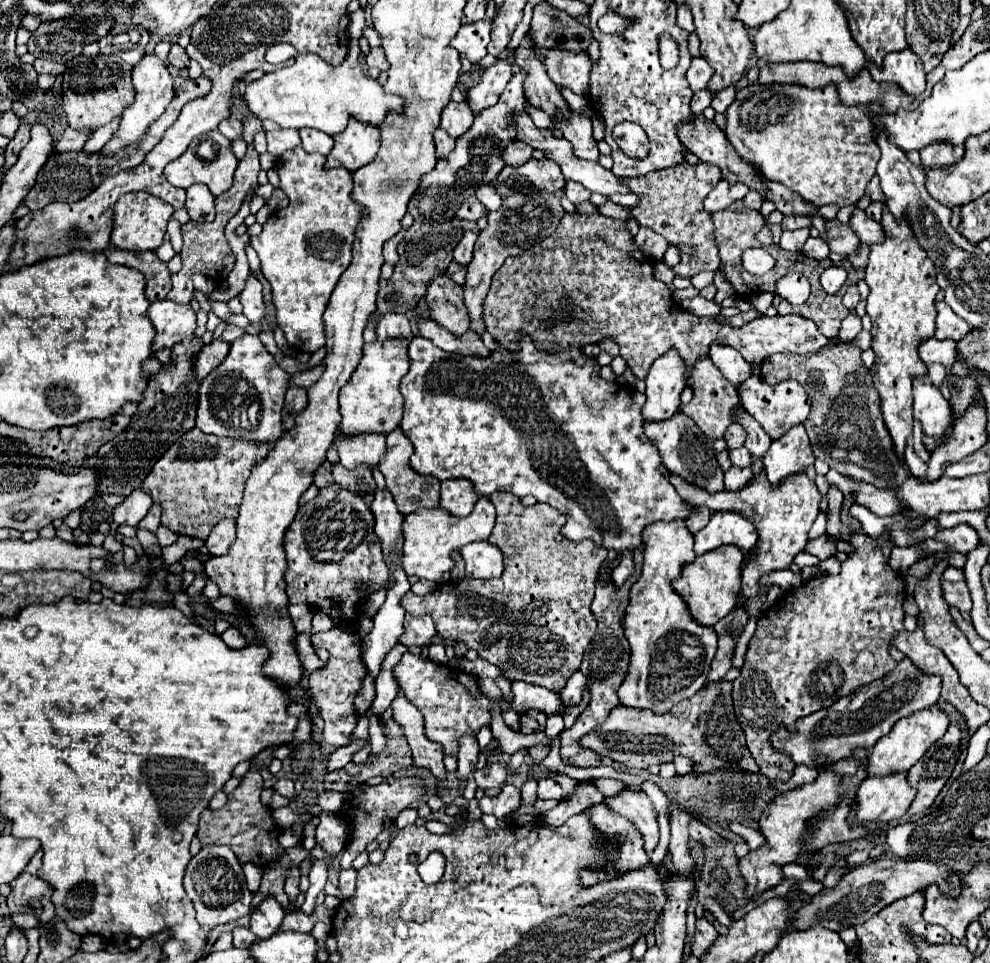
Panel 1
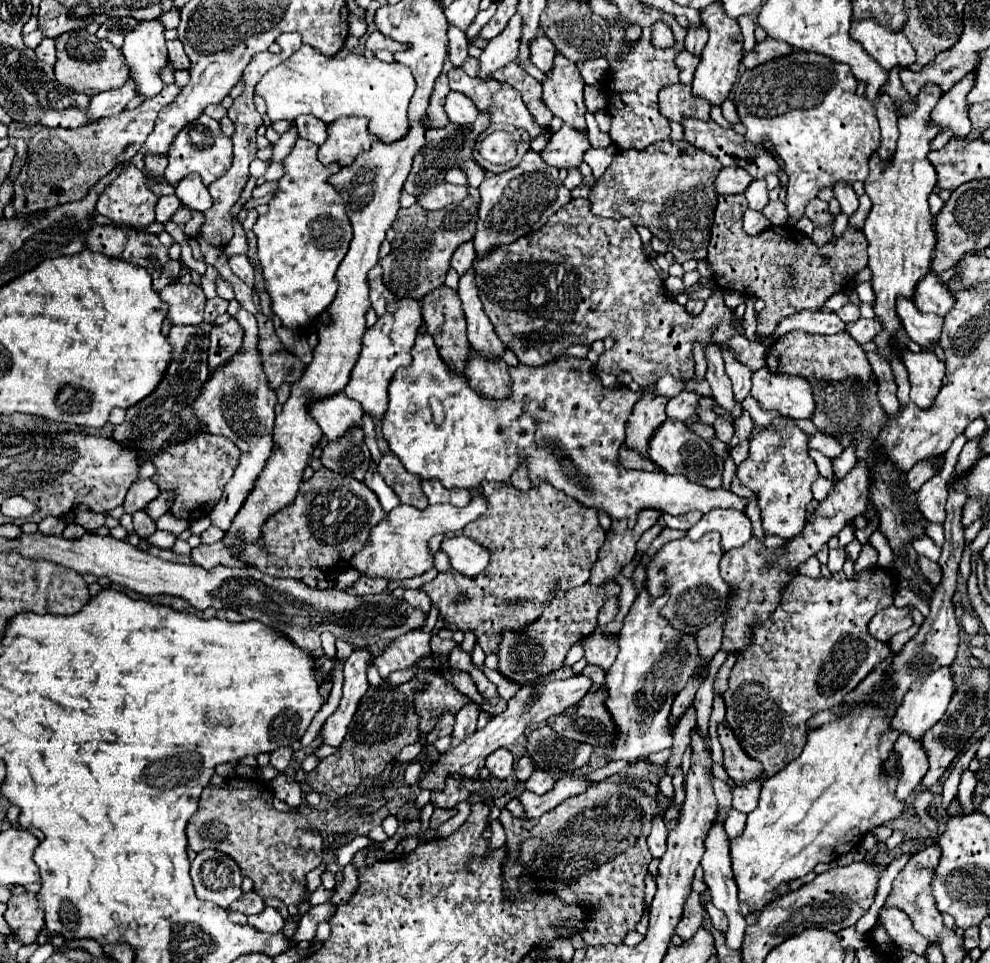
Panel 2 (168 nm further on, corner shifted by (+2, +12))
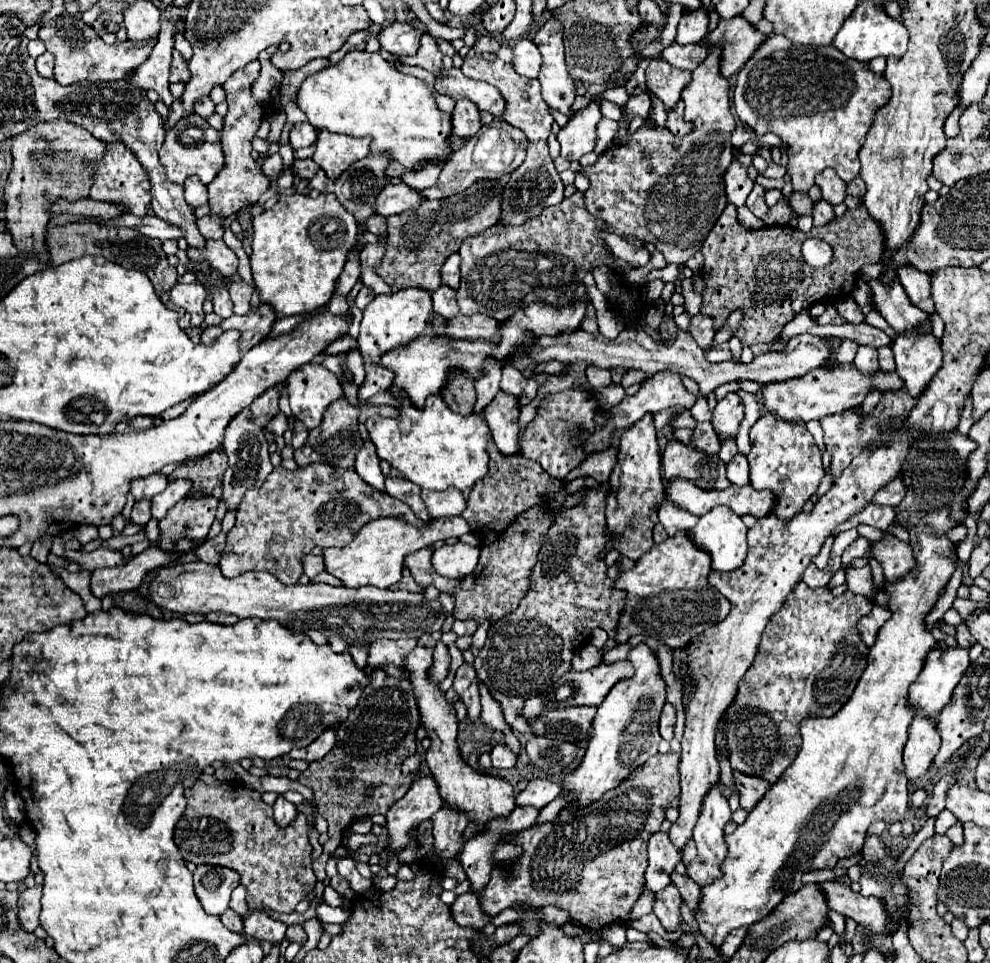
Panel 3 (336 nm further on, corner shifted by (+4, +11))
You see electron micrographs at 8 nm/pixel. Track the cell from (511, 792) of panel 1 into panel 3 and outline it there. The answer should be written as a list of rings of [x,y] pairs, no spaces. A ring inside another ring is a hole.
[[[655,754],[647,764],[633,770],[623,784],[603,794],[591,806],[585,808],[563,808],[553,822],[535,824],[521,830],[511,838],[511,844],[519,846],[519,854],[507,866],[493,866],[491,880],[481,896],[481,908],[487,916],[497,916],[501,910],[511,906],[557,906],[569,912],[571,922],[581,924],[593,932],[603,930],[613,922],[625,924],[629,914],[643,892],[645,870],[647,870],[647,840],[659,830],[665,820],[663,810],[679,804],[679,754]]]

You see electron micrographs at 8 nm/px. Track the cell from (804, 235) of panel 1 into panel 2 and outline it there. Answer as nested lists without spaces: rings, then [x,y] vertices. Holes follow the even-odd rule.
[[[793,51],[791,55],[761,63],[747,69],[735,89],[733,101],[737,105],[741,123],[747,127],[745,139],[751,143],[761,143],[771,139],[779,157],[787,169],[787,211],[789,225],[795,225],[811,199],[817,197],[821,187],[833,187],[837,181],[853,185],[855,181],[865,181],[869,175],[869,157],[873,149],[879,147],[879,121],[873,113],[873,105],[865,97],[857,97],[857,79],[845,63],[837,63],[821,53],[813,51]]]

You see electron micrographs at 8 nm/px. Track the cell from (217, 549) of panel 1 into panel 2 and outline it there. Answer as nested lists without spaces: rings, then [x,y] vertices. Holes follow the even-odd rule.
[[[239,309],[235,319],[245,329],[243,345],[225,369],[219,369],[209,377],[209,381],[203,387],[203,393],[199,395],[199,399],[193,405],[193,411],[207,425],[209,433],[225,435],[241,451],[239,465],[235,467],[235,475],[225,485],[223,497],[217,501],[217,505],[209,513],[211,523],[223,531],[229,529],[229,525],[233,523],[233,517],[239,513],[239,509],[245,503],[245,499],[249,497],[251,489],[255,489],[255,481],[261,475],[265,461],[273,453],[273,423],[275,423],[273,407],[277,403],[275,391],[269,387],[265,373],[263,373],[263,365],[261,365],[257,321],[245,309]]]

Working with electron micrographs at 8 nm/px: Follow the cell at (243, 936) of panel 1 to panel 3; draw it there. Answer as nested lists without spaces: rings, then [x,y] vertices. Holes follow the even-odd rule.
[[[227,908],[223,914],[221,914],[221,922],[233,930],[233,932],[243,932],[243,916],[239,916],[237,912],[233,912],[231,908]]]

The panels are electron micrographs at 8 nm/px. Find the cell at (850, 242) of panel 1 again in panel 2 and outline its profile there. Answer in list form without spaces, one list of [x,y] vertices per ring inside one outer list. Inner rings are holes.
[[[821,199],[809,201],[809,205],[805,207],[805,215],[807,215],[817,227],[825,227],[825,225],[833,223],[833,215],[829,215],[827,203],[821,201]]]

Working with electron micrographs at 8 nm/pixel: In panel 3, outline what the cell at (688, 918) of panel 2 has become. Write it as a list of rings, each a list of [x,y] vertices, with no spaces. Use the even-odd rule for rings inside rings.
[[[669,884],[667,888],[659,890],[655,896],[657,896],[657,900],[653,904],[653,914],[659,918],[659,922],[663,924],[663,928],[667,932],[677,932],[683,924],[683,916],[681,916],[683,898],[681,898],[677,886]]]

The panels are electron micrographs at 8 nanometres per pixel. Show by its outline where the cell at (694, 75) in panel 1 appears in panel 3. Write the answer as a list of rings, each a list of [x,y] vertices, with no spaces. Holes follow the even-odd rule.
[[[699,8],[699,10],[693,10],[691,14],[685,14],[679,22],[675,44],[681,44],[681,46],[699,44],[707,36],[707,24],[709,24],[707,8]]]

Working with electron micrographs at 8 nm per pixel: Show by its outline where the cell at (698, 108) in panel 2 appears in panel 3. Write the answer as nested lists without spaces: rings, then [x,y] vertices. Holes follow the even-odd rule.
[[[655,58],[647,72],[647,88],[665,104],[665,110],[671,110],[681,100],[681,92],[691,82],[691,74],[687,70],[671,68],[665,60]]]

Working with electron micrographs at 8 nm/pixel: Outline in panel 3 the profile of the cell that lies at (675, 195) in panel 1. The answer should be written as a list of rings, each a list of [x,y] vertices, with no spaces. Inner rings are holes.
[[[713,48],[707,52],[707,58],[691,72],[693,80],[683,90],[685,102],[685,118],[695,124],[695,130],[683,138],[675,138],[669,130],[653,130],[649,126],[641,126],[629,142],[641,148],[639,156],[607,156],[607,150],[599,156],[595,166],[581,168],[591,186],[585,192],[585,210],[609,224],[609,228],[619,236],[637,236],[641,242],[653,242],[655,248],[663,252],[667,262],[671,264],[685,264],[691,256],[695,256],[711,226],[715,226],[719,214],[723,212],[727,198],[723,194],[723,174],[733,160],[733,146],[731,146],[731,132],[735,130],[735,118],[729,110],[729,82],[721,74],[721,50]]]

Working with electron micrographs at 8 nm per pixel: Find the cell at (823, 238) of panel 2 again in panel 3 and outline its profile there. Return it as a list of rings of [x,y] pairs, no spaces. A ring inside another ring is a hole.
[[[821,200],[815,204],[815,214],[813,214],[813,226],[823,226],[829,224],[835,218],[833,206],[827,200]]]

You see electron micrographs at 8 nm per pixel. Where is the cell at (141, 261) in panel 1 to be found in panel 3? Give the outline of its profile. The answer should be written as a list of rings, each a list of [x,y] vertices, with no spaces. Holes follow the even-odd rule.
[[[79,220],[79,222],[67,224],[67,226],[57,226],[57,228],[49,230],[45,242],[49,246],[51,264],[55,264],[55,266],[81,258],[81,256],[87,256],[87,254],[93,254],[93,256],[105,256],[107,260],[121,264],[123,268],[135,268],[135,270],[145,272],[149,276],[149,280],[153,282],[157,294],[165,294],[177,284],[177,270],[173,266],[169,266],[167,256],[161,250],[161,242],[137,234],[133,228],[109,228],[109,226],[103,226],[97,222]]]

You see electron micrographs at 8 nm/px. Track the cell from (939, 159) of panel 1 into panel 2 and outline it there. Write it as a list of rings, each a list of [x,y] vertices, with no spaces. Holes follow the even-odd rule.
[[[973,73],[965,75],[957,85],[951,87],[949,93],[943,93],[939,103],[935,105],[931,119],[941,129],[953,129],[955,137],[965,137],[971,131],[967,93],[973,89]]]

